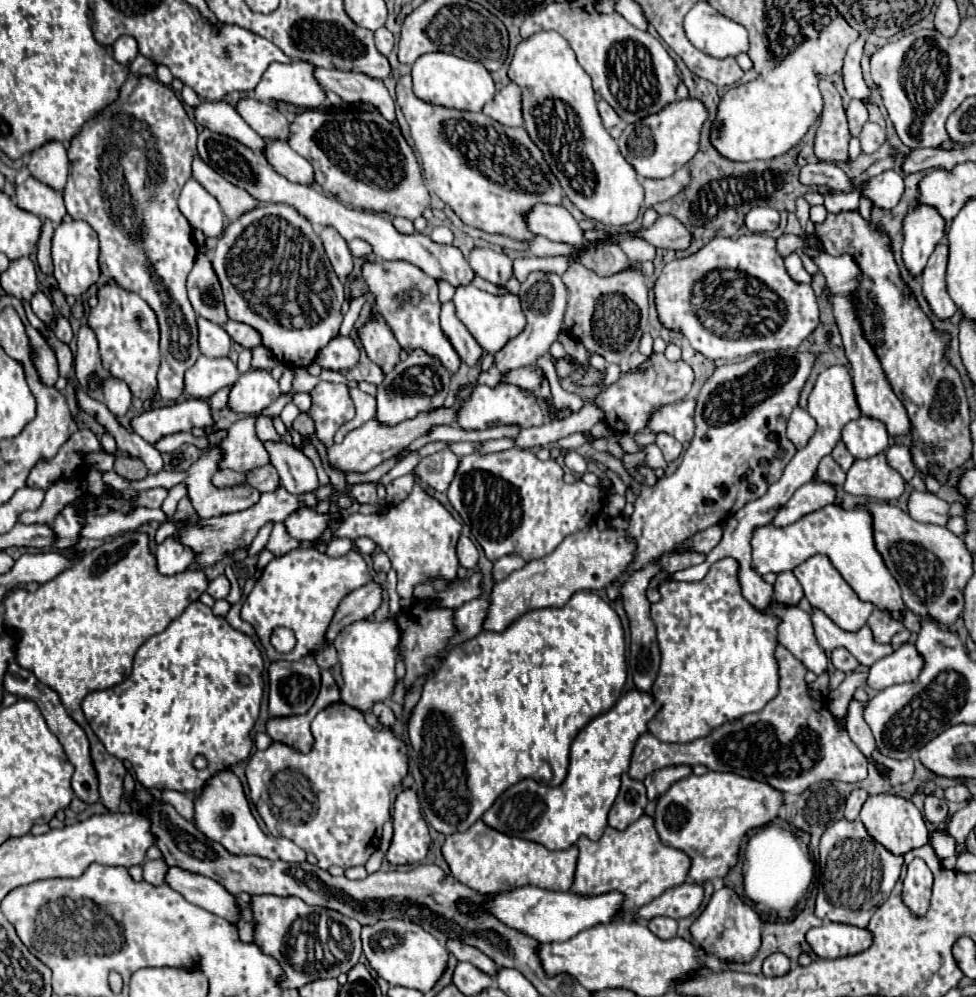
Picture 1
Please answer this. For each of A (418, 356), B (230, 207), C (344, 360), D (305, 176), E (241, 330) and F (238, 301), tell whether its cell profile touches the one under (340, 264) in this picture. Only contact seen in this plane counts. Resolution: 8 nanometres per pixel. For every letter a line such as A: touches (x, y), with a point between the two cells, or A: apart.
A: apart
B: apart
C: apart
D: apart
E: apart
F: touches (329, 260)

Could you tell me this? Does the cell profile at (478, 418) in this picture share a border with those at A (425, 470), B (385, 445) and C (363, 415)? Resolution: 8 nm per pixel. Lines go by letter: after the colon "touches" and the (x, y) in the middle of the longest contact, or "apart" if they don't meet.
A: apart
B: touches (458, 411)
C: apart

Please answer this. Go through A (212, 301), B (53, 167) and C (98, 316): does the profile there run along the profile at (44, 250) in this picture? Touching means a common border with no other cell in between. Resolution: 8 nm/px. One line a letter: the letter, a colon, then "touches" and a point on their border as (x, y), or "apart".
A: apart
B: apart
C: apart

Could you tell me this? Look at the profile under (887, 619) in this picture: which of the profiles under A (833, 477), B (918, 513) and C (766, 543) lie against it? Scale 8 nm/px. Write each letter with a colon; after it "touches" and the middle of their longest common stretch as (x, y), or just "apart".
A: apart
B: apart
C: touches (889, 611)

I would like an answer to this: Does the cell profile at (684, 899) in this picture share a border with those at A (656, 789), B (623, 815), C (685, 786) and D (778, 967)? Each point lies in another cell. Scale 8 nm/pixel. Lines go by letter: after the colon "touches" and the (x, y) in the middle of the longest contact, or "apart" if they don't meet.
A: apart
B: apart
C: touches (694, 881)
D: apart

